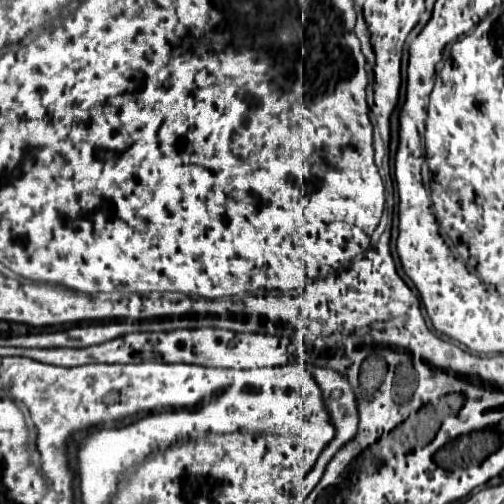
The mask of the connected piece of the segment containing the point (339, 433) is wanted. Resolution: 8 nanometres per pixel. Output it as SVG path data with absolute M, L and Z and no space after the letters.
M310 367L310 373L312 373L312 377L316 379L316 383L318 383L318 387L320 387L320 391L322 391L322 399L324 399L326 411L328 411L328 415L330 415L330 419L332 419L332 425L334 425L334 429L336 429L336 435L334 435L334 439L324 447L324 451L320 453L318 461L314 463L314 467L310 469L310 473L304 477L304 481L294 489L294 493L296 493L296 495L302 495L302 497L306 497L306 493L312 491L312 487L320 481L320 477L322 477L322 473L324 473L328 461L330 461L330 457L344 445L344 441L348 441L350 437L354 437L354 429L358 427L358 413L356 413L356 409L354 409L354 393L352 393L348 381L346 381L340 373L336 373L336 371L332 371L332 369L316 369L316 367Z

